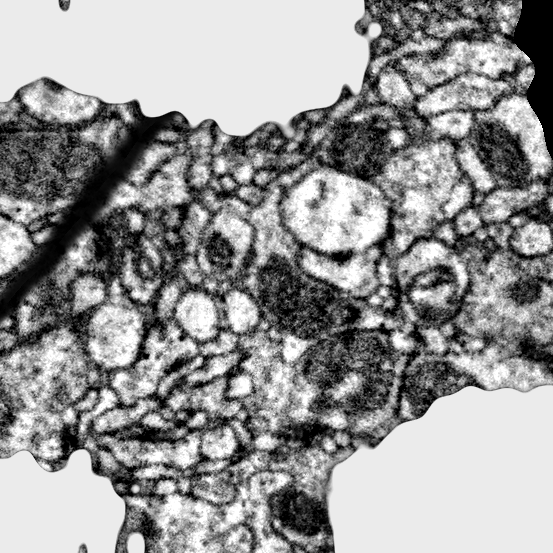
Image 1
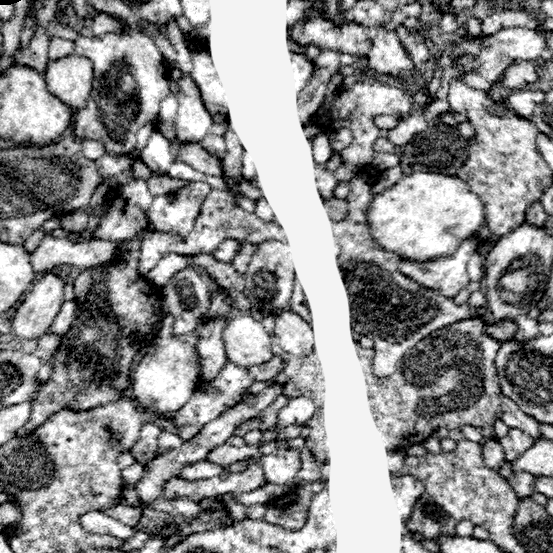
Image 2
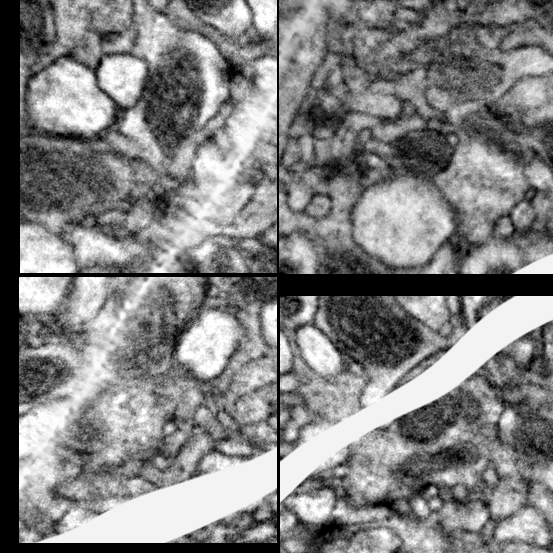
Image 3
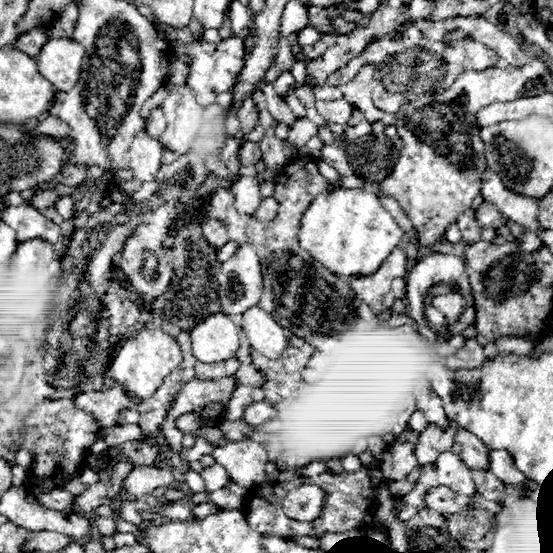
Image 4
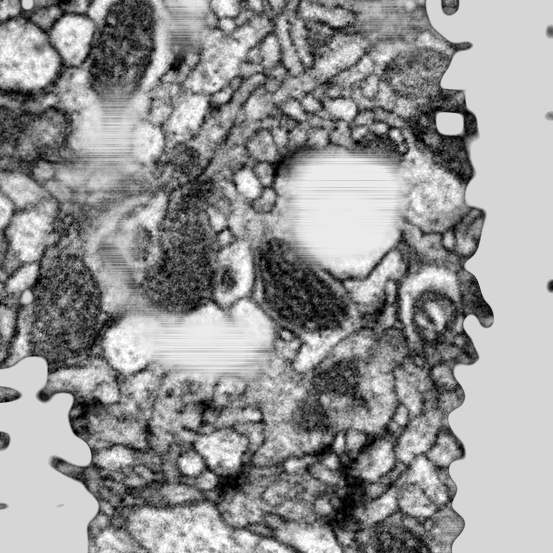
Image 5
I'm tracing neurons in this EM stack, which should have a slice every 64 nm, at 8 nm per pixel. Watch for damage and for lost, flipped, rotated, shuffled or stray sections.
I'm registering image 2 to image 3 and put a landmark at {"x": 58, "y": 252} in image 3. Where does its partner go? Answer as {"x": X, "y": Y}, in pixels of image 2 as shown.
{"x": 17, "y": 254}

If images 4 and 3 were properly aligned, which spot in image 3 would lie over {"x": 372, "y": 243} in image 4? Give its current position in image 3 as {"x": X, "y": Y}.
{"x": 425, "y": 236}

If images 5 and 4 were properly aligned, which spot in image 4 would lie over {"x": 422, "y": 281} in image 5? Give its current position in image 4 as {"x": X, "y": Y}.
{"x": 430, "y": 276}

